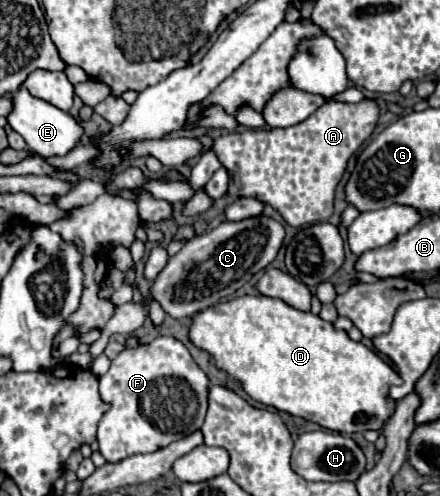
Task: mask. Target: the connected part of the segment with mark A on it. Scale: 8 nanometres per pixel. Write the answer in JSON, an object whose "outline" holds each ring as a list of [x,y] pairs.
{"outline":[[[363,99],[357,105],[327,101],[325,109],[317,109],[305,121],[287,127],[287,129],[243,129],[221,135],[213,143],[213,151],[225,165],[231,175],[229,193],[239,197],[255,197],[263,203],[269,203],[281,213],[281,217],[293,225],[303,227],[319,221],[327,221],[333,213],[333,193],[345,171],[349,157],[359,149],[359,145],[373,133],[379,119],[379,105],[373,99]]]}

